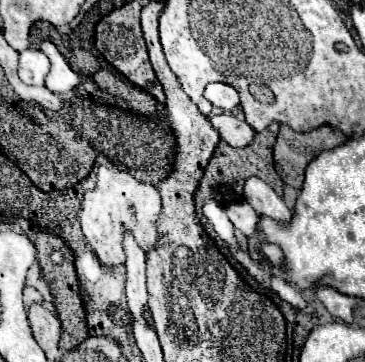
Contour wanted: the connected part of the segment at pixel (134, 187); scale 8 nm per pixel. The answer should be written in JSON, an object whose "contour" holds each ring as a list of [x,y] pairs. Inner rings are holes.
{"contour":[[[100,166],[96,188],[84,194],[80,226],[88,244],[92,246],[92,250],[96,252],[98,260],[104,266],[124,266],[126,264],[126,252],[122,246],[124,234],[126,232],[134,234],[134,240],[144,250],[144,254],[156,250],[158,246],[156,224],[160,214],[162,214],[162,200],[156,186],[136,180],[130,172],[112,172],[110,168]],[[130,206],[134,208],[134,212],[130,210]]]}

